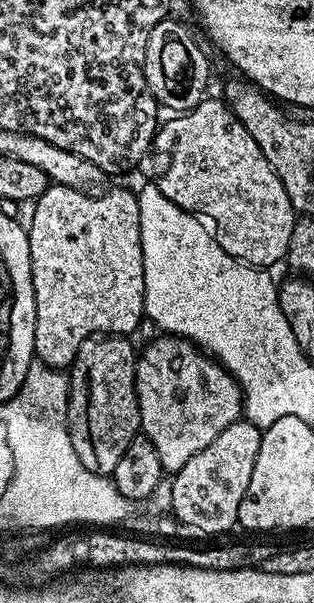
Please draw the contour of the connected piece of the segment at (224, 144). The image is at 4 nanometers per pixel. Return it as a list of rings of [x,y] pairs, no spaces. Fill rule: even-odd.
[[[206,98],[188,112],[168,119],[172,120],[165,124],[163,121],[157,127],[154,141],[155,151],[168,152],[168,165],[158,177],[162,194],[166,194],[166,198],[170,198],[170,202],[177,204],[183,212],[191,212],[193,216],[207,221],[214,229],[216,241],[222,250],[236,260],[265,270],[271,269],[271,264],[279,260],[281,263],[288,255],[290,234],[294,231],[298,213],[286,194],[286,186],[282,186],[278,174],[274,174],[270,162],[266,162],[266,154],[262,154],[262,150],[258,150],[258,142],[250,138],[250,130],[238,122],[238,118],[220,98]]]

